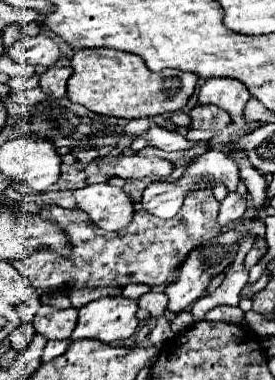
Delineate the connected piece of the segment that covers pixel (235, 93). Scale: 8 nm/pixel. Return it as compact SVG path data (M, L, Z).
M208 79L198 93L200 105L216 105L228 111L234 123L240 125L244 125L244 105L248 103L248 99L248 89L236 79Z

